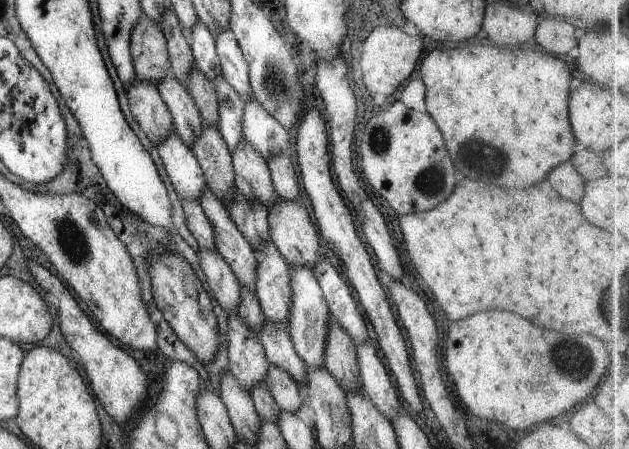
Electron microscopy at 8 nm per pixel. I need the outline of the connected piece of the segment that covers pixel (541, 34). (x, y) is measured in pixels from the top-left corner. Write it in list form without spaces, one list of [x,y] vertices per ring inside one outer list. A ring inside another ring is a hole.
[[[545,18],[538,22],[534,34],[537,45],[549,54],[566,58],[566,50],[575,43],[578,31],[562,18]]]

